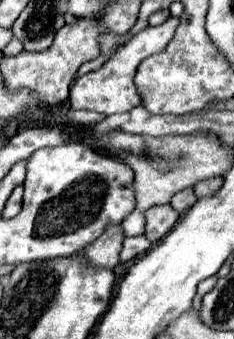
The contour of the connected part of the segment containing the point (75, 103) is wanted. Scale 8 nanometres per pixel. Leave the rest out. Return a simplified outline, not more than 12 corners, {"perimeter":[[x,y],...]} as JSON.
{"perimeter":[[178,19],[146,27],[78,77],[72,109],[114,115],[140,105],[136,67],[160,53]]}

